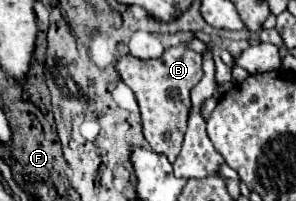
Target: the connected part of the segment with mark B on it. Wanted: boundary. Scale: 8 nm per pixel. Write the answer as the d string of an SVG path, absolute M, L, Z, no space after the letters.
M174 46L164 50L164 54L154 60L140 60L126 54L116 62L116 70L138 100L144 138L150 142L154 152L162 152L170 162L174 162L182 148L192 108L190 90L202 78L202 56L190 48Z

